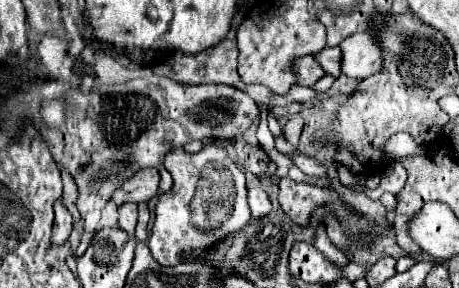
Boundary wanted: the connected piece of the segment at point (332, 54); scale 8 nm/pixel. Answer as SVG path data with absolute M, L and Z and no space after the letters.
M335 46L335 48L325 48L321 50L317 56L317 62L323 66L323 70L335 78L339 78L341 74L341 64L343 64L343 56L341 56L341 48Z

